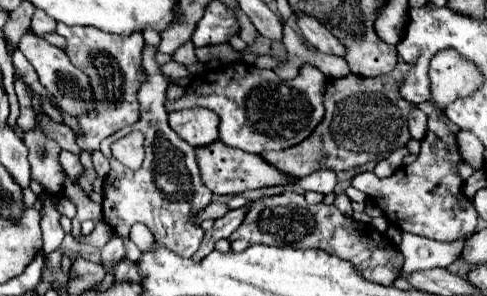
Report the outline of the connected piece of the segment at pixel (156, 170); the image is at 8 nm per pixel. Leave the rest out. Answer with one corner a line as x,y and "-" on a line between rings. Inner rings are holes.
145,44
143,70
147,78
139,88
139,106
141,106
139,120
133,126
121,128
119,132
115,132
113,136
101,142
101,152
111,164
111,172
107,174
103,184
105,188
103,218
121,238
129,236
129,228
135,222
141,222
153,232
159,244
169,246
181,256
193,256
205,236
205,230
193,220
211,204
213,194
201,182
193,146
181,140
167,124
165,94
167,94
169,78
161,72
161,66
157,64
155,54
157,54
157,48
-
133,130
139,130
145,136
145,160
139,170
129,170
111,154
111,144

